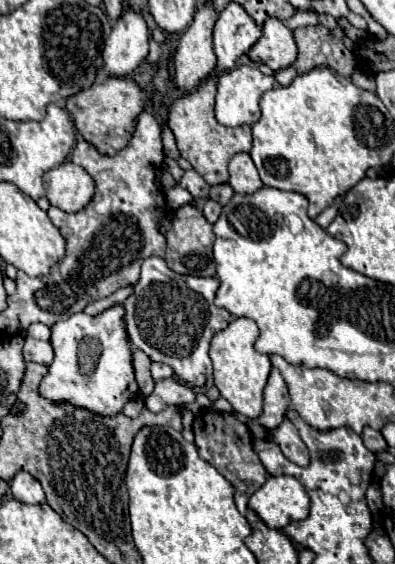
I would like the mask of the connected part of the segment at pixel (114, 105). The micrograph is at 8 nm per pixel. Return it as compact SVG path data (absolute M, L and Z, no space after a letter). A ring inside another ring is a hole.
M106 78L102 84L92 84L92 88L86 88L84 92L70 96L66 100L64 110L68 112L76 130L88 142L92 142L102 154L116 154L128 144L134 132L134 120L138 112L144 110L144 106L146 106L146 96L132 80Z

